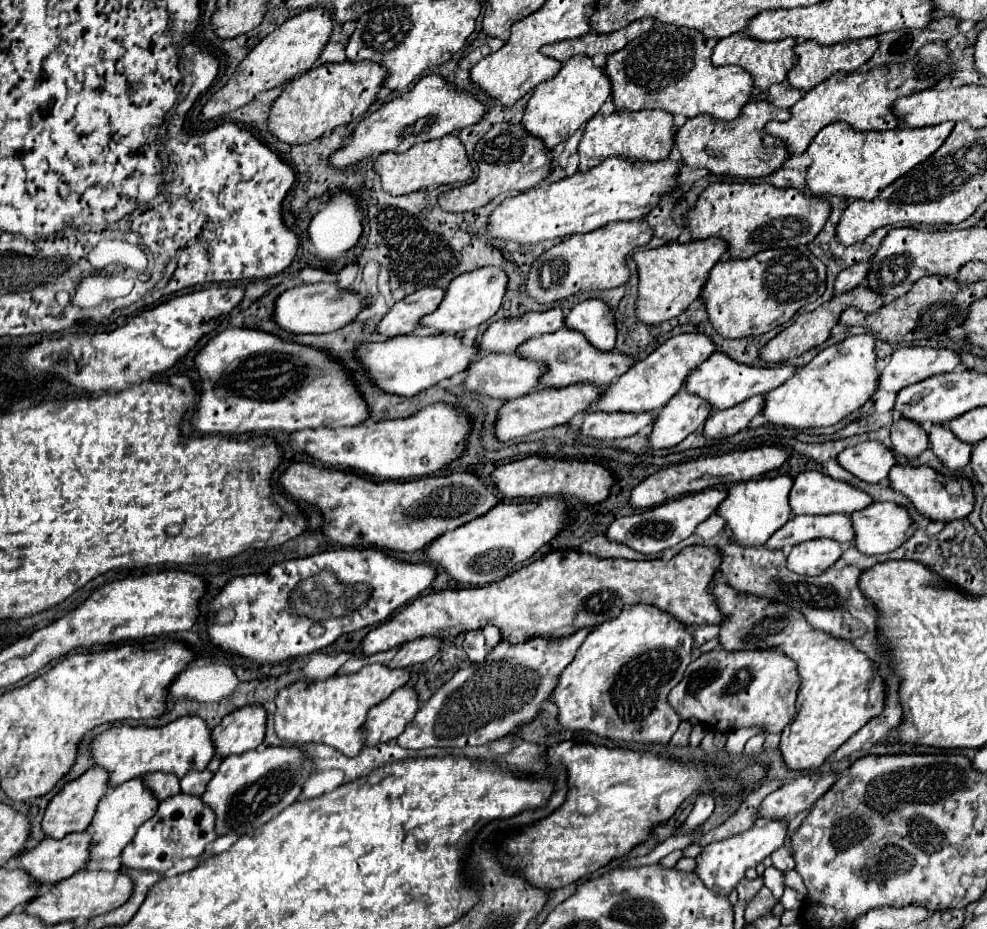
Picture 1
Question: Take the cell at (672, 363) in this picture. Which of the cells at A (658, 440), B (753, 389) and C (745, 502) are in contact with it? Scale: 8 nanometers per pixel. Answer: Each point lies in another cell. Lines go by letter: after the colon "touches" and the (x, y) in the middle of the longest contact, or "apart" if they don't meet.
A: touches (669, 399)
B: touches (697, 367)
C: apart

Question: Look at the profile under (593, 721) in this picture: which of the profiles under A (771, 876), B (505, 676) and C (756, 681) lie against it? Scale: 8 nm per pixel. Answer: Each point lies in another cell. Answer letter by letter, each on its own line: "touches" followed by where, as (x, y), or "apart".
A: apart
B: touches (570, 662)
C: touches (672, 690)

